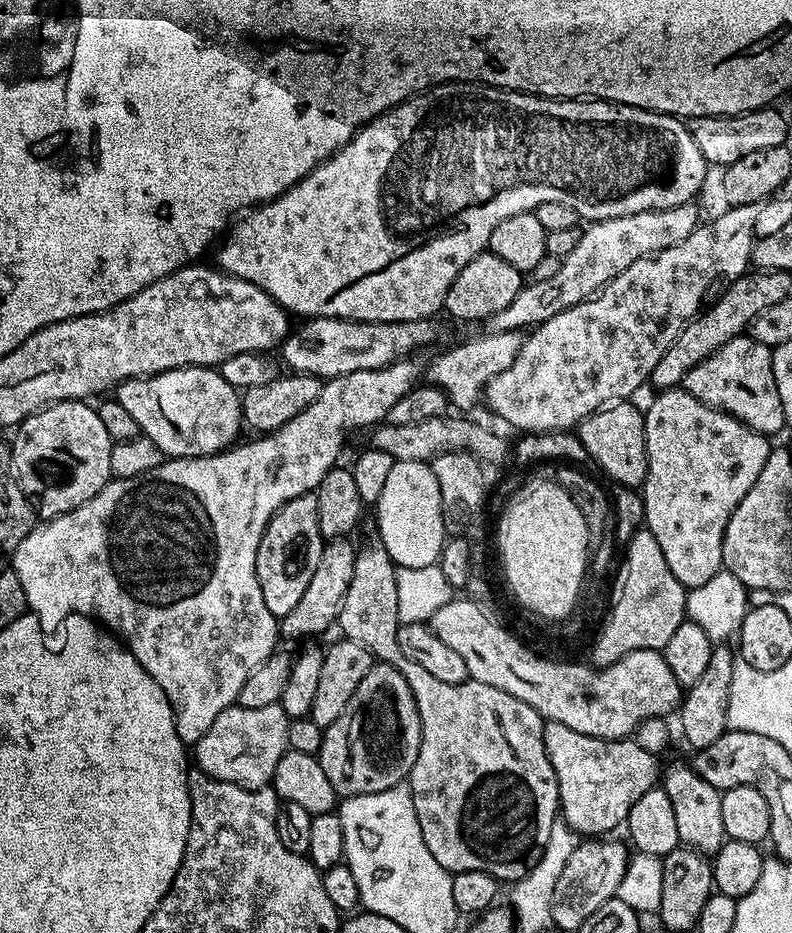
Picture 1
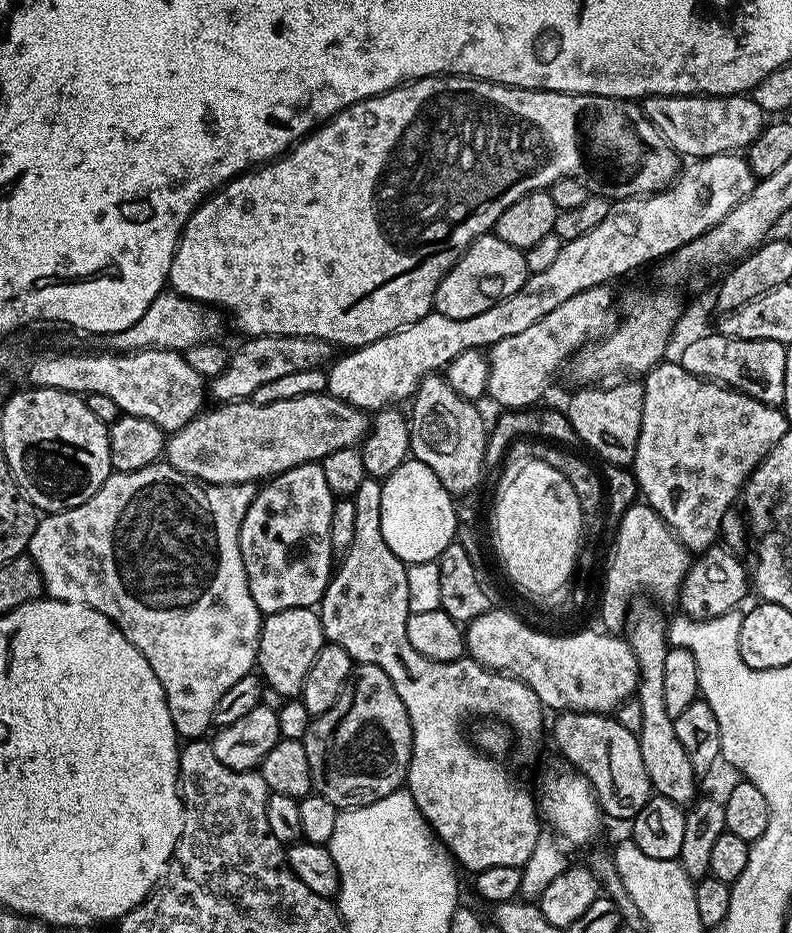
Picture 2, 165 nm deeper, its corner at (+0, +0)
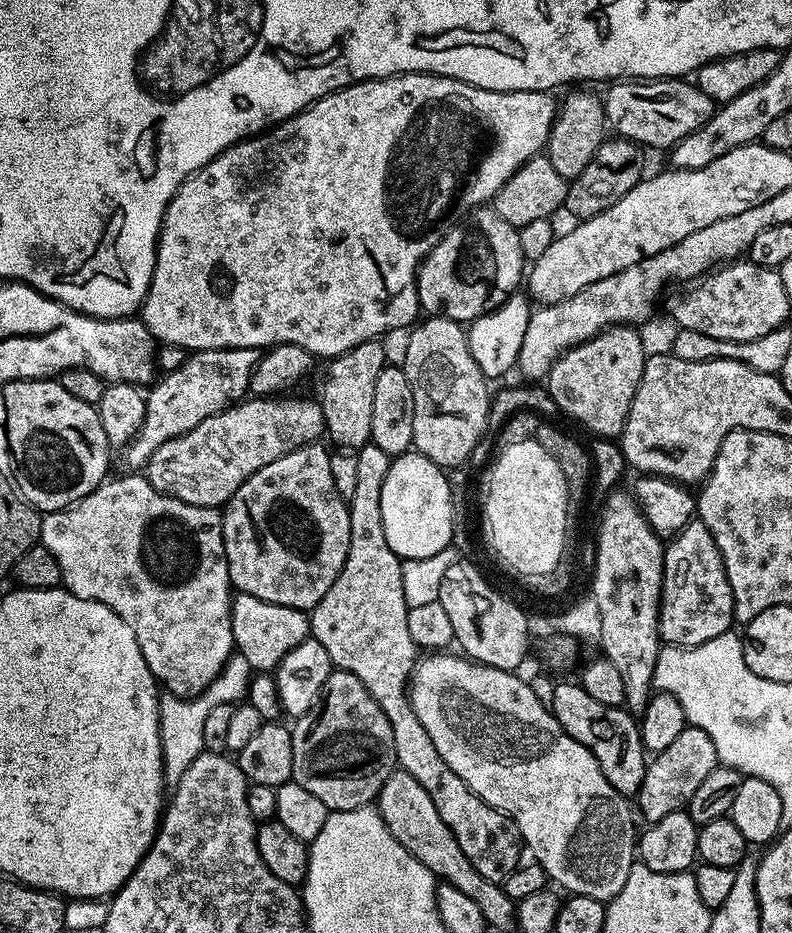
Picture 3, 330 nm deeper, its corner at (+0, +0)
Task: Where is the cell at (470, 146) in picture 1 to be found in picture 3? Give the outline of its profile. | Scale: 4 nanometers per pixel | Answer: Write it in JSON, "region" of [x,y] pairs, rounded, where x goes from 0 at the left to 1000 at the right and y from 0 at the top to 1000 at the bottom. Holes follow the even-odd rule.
{"region":[[[513,77],[508,81],[484,81],[480,86],[460,86],[456,90],[443,90],[436,94],[428,94],[426,99],[419,99],[417,102],[396,108],[391,115],[383,116],[374,124],[367,124],[366,128],[359,129],[355,133],[337,138],[332,144],[316,146],[312,150],[303,150],[299,154],[292,154],[284,163],[275,165],[260,178],[251,180],[244,189],[239,189],[220,208],[211,225],[207,226],[207,237],[202,243],[202,258],[197,262],[194,294],[179,327],[182,348],[186,349],[189,358],[198,367],[230,371],[234,375],[251,375],[254,377],[266,373],[337,375],[345,373],[348,369],[375,369],[381,371],[381,375],[391,375],[391,379],[400,384],[408,384],[408,382],[423,384],[457,367],[485,362],[489,356],[500,356],[504,352],[510,352],[509,354],[519,353],[527,346],[533,334],[528,319],[528,307],[525,305],[525,294],[530,289],[530,282],[572,241],[580,239],[595,226],[615,220],[626,206],[634,204],[634,199],[639,199],[641,192],[670,167],[683,166],[688,162],[692,145],[697,139],[697,130],[701,129],[705,119],[703,108],[701,106],[697,108],[697,105],[691,99],[620,99],[612,94],[601,94],[597,90],[590,90],[582,86],[569,86],[567,81],[547,81],[539,77]]]}

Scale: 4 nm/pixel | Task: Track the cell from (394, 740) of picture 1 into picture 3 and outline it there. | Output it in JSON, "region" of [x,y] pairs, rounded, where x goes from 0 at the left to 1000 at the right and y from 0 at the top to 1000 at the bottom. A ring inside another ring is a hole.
{"region":[[[420,718],[407,735],[403,752],[386,765],[372,768],[367,782],[371,800],[369,836],[412,860],[418,869],[436,870],[466,865],[479,854],[492,830],[501,826],[497,782],[492,780],[492,770],[487,770],[482,757],[477,757],[467,740],[462,740],[455,728],[441,720]]]}

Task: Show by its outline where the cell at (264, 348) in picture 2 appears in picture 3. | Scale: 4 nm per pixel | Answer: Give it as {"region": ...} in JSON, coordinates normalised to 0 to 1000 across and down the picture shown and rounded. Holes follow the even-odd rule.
{"region":[[[266,373],[259,377],[247,375],[236,383],[230,392],[225,392],[225,397],[206,400],[186,421],[184,448],[179,461],[155,481],[154,489],[163,497],[162,502],[181,503],[191,488],[207,474],[245,461],[266,445],[307,430],[314,423],[318,398],[328,383],[330,378],[321,373]]]}

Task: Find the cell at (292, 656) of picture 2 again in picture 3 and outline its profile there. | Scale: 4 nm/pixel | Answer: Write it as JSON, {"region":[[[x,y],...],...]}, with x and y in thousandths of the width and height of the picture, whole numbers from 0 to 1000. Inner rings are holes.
{"region":[[[298,635],[293,641],[294,688],[297,698],[316,710],[319,721],[342,721],[371,697],[391,682],[391,660],[385,653],[351,650],[331,641],[321,641],[309,635]]]}

